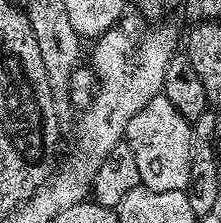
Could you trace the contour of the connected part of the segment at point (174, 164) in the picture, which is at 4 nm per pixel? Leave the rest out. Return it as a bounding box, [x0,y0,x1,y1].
[124,96,193,192]

